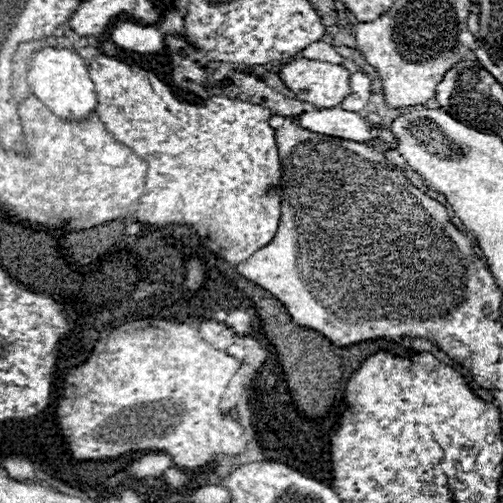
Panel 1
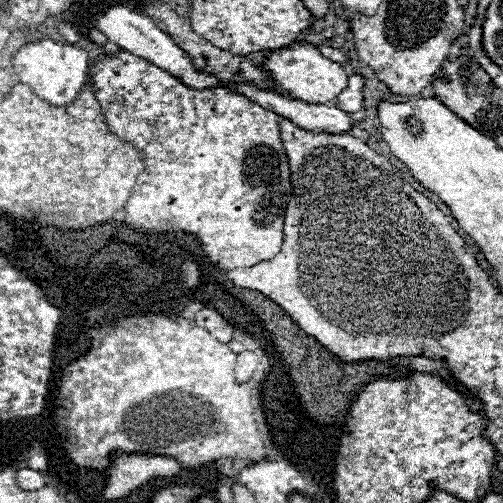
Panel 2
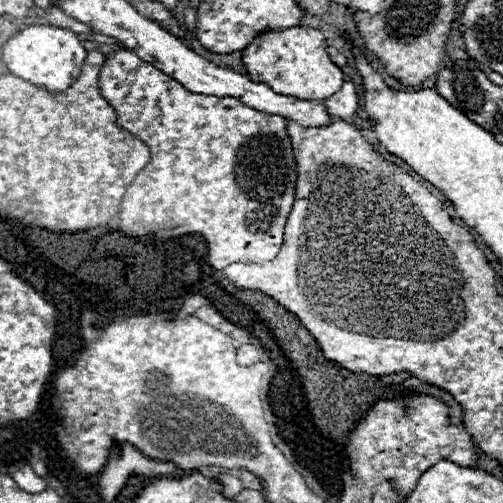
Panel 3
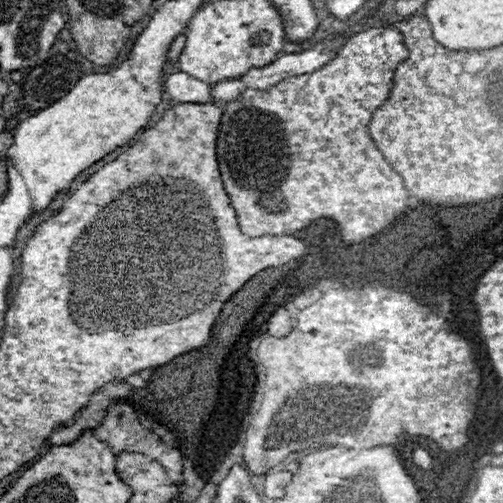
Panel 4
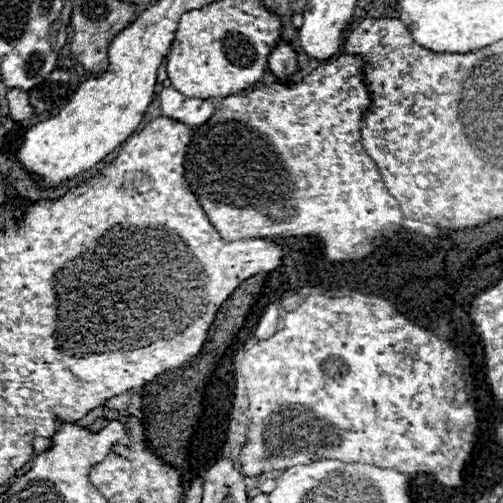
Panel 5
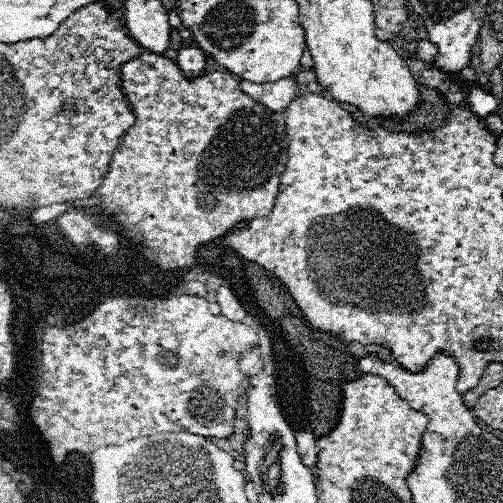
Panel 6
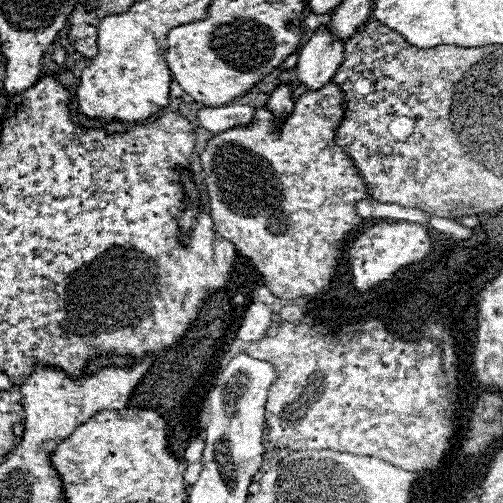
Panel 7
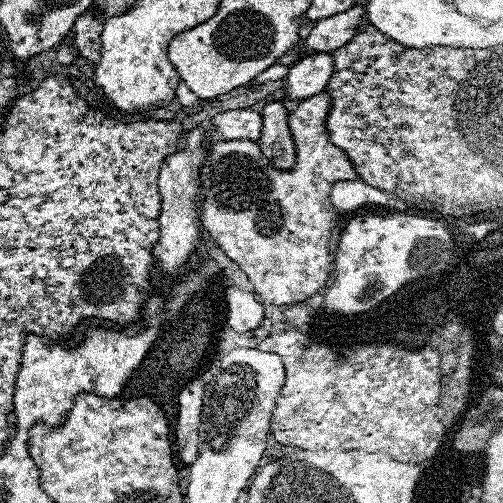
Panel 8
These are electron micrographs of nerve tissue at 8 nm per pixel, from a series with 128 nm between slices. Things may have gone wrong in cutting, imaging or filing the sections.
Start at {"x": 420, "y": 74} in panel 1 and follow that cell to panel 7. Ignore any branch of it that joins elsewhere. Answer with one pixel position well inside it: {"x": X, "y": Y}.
{"x": 97, "y": 0}

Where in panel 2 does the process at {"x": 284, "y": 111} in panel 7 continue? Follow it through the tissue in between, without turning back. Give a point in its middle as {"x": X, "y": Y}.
{"x": 242, "y": 2}

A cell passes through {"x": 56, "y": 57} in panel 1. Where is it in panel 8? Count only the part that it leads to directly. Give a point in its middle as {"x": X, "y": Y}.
{"x": 475, "y": 3}

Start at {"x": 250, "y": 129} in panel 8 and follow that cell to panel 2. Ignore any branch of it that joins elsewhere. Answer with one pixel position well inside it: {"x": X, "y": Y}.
{"x": 352, "y": 99}

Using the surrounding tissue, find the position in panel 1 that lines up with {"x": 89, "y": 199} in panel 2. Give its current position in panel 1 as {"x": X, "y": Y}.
{"x": 94, "y": 203}

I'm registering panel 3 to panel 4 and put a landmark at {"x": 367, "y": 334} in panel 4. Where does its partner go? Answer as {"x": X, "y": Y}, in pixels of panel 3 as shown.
{"x": 161, "y": 357}

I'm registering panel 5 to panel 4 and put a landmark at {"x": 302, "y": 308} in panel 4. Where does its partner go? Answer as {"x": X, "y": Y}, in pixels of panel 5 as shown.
{"x": 288, "y": 314}

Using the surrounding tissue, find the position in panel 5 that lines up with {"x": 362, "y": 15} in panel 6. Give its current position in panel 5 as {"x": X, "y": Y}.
{"x": 115, "y": 40}

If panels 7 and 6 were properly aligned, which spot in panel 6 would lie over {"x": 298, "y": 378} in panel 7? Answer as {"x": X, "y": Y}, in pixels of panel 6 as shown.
{"x": 190, "y": 357}

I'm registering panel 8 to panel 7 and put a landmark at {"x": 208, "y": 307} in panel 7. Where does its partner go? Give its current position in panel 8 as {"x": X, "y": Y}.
{"x": 202, "y": 303}

